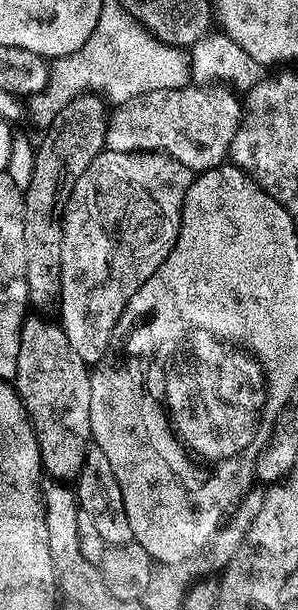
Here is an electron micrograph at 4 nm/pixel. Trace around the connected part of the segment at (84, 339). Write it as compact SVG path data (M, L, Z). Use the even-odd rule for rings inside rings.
M133 146L133 149L112 151L107 154L98 154L91 157L87 165L77 173L76 182L68 195L68 204L64 204L64 212L61 213L59 225L59 259L60 259L60 300L64 300L64 316L66 321L65 341L71 350L83 360L98 358L102 349L111 341L110 329L118 322L118 317L126 309L133 307L139 301L142 289L150 283L152 276L164 268L172 260L172 256L178 250L178 244L182 240L182 230L186 226L186 205L196 192L196 188L202 182L204 173L194 166L190 166L183 159L178 158L174 151L168 151L164 146Z

